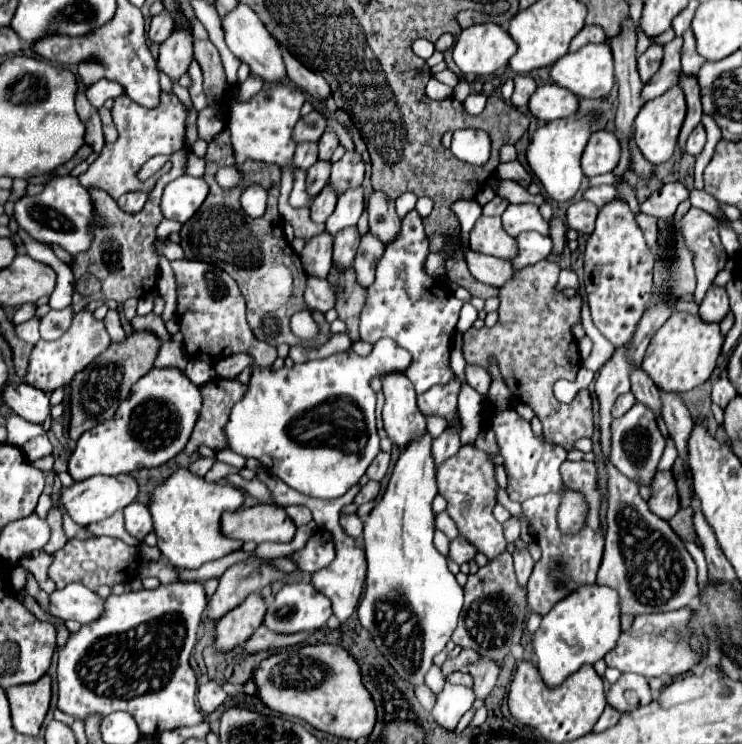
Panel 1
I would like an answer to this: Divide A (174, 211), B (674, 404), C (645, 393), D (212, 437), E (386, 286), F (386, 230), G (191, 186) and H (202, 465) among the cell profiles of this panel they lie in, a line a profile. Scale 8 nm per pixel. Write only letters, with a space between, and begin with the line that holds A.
A G
B
C
D
E
F
H

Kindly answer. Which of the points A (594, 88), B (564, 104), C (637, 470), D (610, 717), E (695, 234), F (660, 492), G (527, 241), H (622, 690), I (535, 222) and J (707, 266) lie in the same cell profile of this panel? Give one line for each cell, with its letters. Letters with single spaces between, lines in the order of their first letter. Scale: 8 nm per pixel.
A
B
C
D
E J
F
G
H
I

